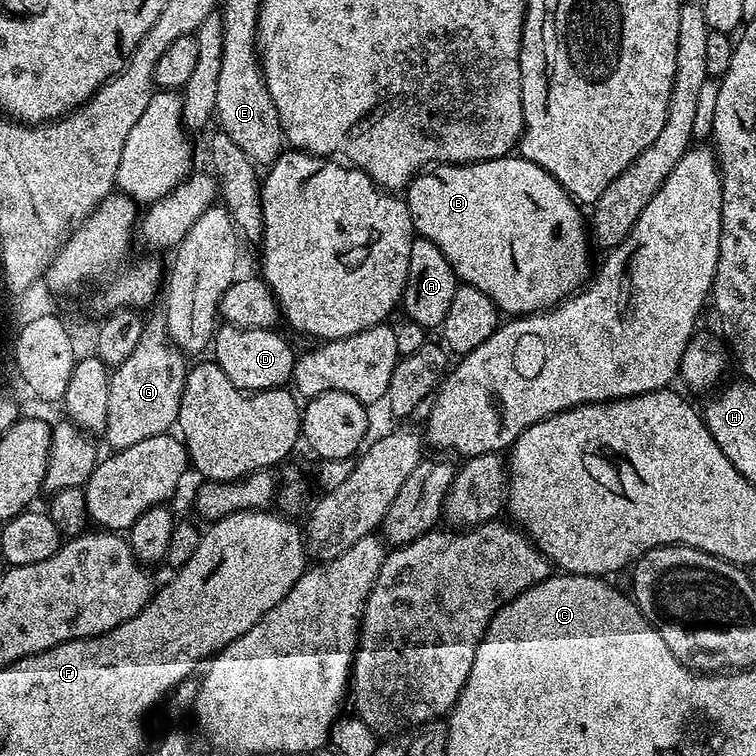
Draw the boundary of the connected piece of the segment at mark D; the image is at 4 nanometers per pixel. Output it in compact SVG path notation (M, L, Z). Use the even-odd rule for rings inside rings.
M221 323L214 333L214 362L243 392L265 392L271 388L283 388L291 381L297 353L271 328L246 330L233 324Z

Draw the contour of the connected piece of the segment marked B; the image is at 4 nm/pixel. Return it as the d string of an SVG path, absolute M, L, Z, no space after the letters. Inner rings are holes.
M519 154L500 156L497 160L479 160L477 164L437 164L429 167L408 183L406 203L410 210L415 235L434 242L434 246L438 246L438 250L442 250L442 254L446 254L446 262L450 262L450 266L456 271L457 281L472 284L478 290L482 290L482 294L486 294L486 298L490 298L496 303L496 307L501 313L509 312L507 314L509 317L519 318L531 316L533 312L546 312L560 301L567 300L569 296L581 291L590 279L590 268L588 272L590 232L586 227L585 213L584 216L580 213L581 205L569 196L568 191L550 173L542 170L542 166L525 160Z

